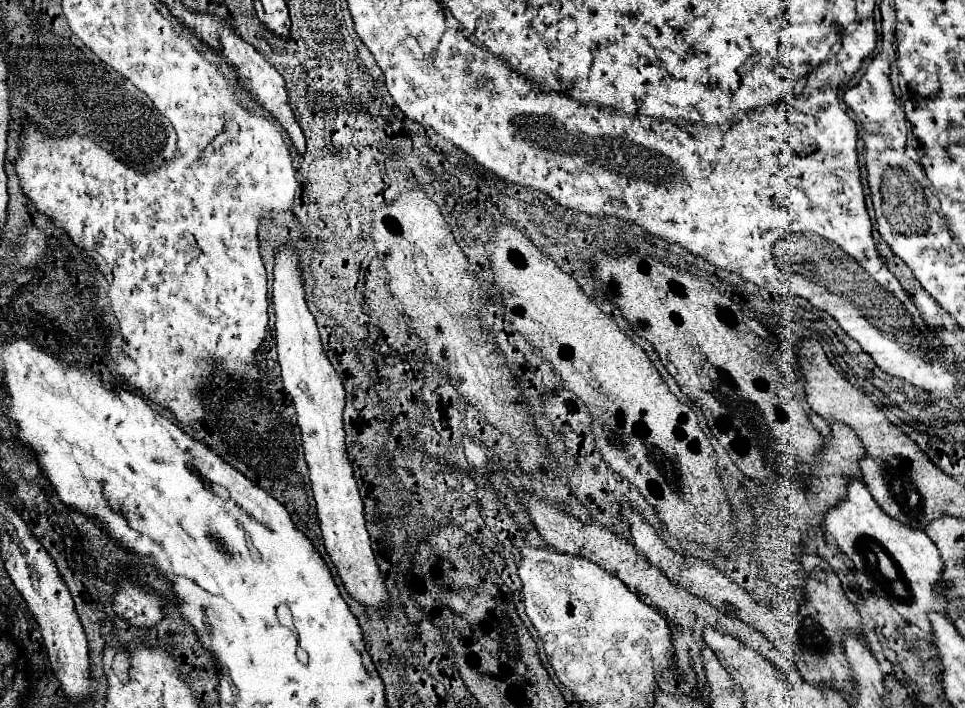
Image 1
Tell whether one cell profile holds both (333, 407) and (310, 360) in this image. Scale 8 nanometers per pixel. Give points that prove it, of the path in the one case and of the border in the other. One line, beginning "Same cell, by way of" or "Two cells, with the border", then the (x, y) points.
Same cell, by way of (318, 384)

